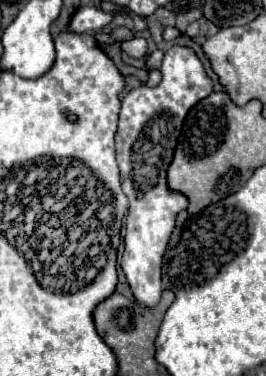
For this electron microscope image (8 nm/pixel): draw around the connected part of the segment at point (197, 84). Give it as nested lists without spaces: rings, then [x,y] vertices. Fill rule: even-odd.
[[[173,45],[161,65],[161,83],[157,87],[139,85],[129,91],[121,103],[119,127],[115,135],[117,165],[121,171],[123,193],[129,199],[127,233],[123,241],[121,269],[135,299],[145,307],[155,307],[161,297],[161,261],[169,237],[175,229],[177,213],[187,209],[189,201],[183,193],[169,189],[167,169],[173,161],[177,139],[193,105],[213,93],[213,81],[191,47]]]

